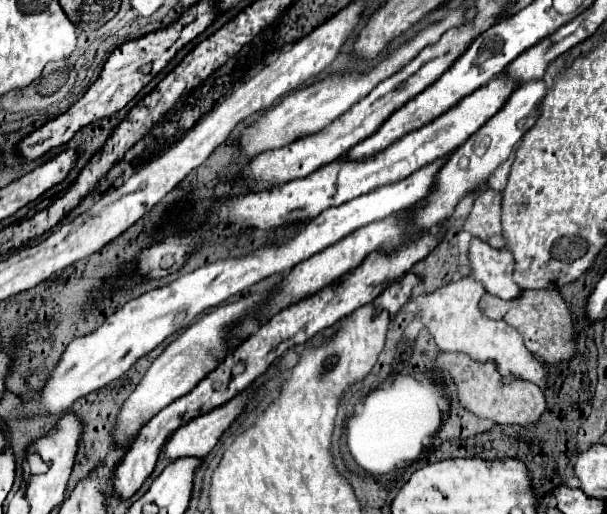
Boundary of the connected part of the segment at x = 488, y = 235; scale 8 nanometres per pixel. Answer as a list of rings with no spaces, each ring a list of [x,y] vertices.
[[[488,189],[482,195],[478,195],[474,209],[470,217],[464,223],[464,229],[482,241],[486,241],[494,249],[504,249],[506,241],[502,237],[502,225],[500,225],[500,199],[498,195]]]

